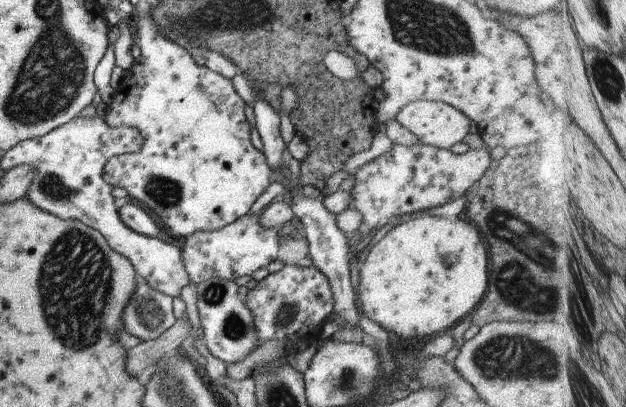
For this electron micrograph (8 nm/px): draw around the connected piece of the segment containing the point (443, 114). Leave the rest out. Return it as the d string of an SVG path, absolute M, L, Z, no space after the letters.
M412 101L400 108L394 118L412 135L416 135L420 144L438 149L450 149L470 131L470 119L444 102Z

